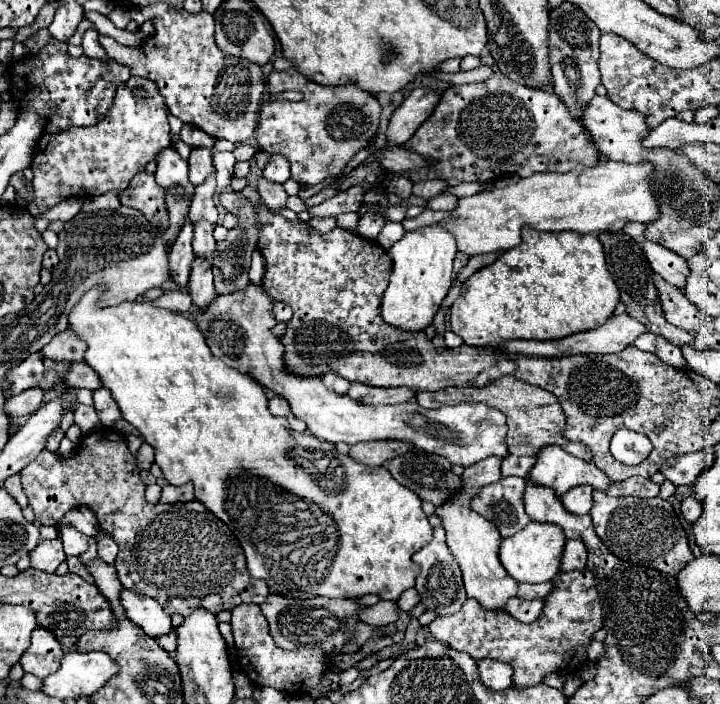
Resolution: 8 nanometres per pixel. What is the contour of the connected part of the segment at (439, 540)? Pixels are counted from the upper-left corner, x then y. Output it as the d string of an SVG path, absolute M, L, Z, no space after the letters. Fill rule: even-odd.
M434 527L434 539L426 547L416 551L412 561L420 567L420 573L416 575L416 591L420 593L420 599L422 599L420 603L426 607L426 610L434 611L437 615L450 615L458 612L466 601L466 595L462 595L464 585L462 585L460 569L448 551L446 531L442 527Z

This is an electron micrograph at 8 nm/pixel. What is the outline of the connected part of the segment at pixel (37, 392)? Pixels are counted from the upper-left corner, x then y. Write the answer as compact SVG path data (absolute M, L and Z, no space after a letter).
M32 387L32 389L26 389L18 395L6 397L4 413L8 415L8 419L20 421L20 419L28 417L30 413L34 413L42 401L44 401L44 391L40 387Z

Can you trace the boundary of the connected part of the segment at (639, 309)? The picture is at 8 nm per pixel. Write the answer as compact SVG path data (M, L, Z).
M600 233L598 239L600 239L602 245L604 245L606 263L608 263L610 275L614 277L614 281L616 281L620 293L622 293L622 303L626 305L626 313L628 313L630 317L636 317L636 319L646 327L646 331L664 337L664 339L670 341L672 345L692 343L692 333L688 333L688 331L684 331L684 329L678 329L678 327L670 325L670 323L664 319L662 305L660 305L660 299L658 299L658 291L656 291L654 281L652 281L654 271L650 269L644 253L642 253L642 249L636 245L636 241L634 241L632 237L628 237L626 233Z

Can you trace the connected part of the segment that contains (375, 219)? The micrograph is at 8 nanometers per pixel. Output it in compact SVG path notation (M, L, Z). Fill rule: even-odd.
M366 213L366 215L360 215L356 233L360 237L364 237L364 239L376 239L382 227L384 227L384 217L382 215L378 215L378 213Z

